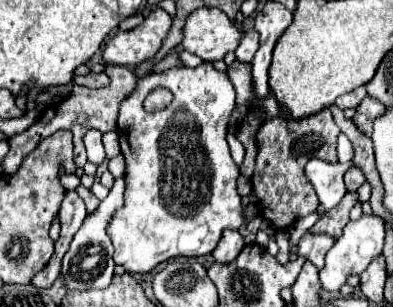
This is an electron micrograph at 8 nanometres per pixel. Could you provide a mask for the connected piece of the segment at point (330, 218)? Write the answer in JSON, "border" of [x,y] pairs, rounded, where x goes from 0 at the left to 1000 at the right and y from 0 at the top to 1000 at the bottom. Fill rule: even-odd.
{"border":[[[901,622],[880,629],[875,648],[850,681],[840,681],[819,713],[809,713],[809,726],[789,752],[799,752],[799,759],[835,759],[845,772],[865,772],[870,746],[885,726],[885,694],[891,694],[891,681],[906,661],[911,661],[911,629],[901,629]]]}

